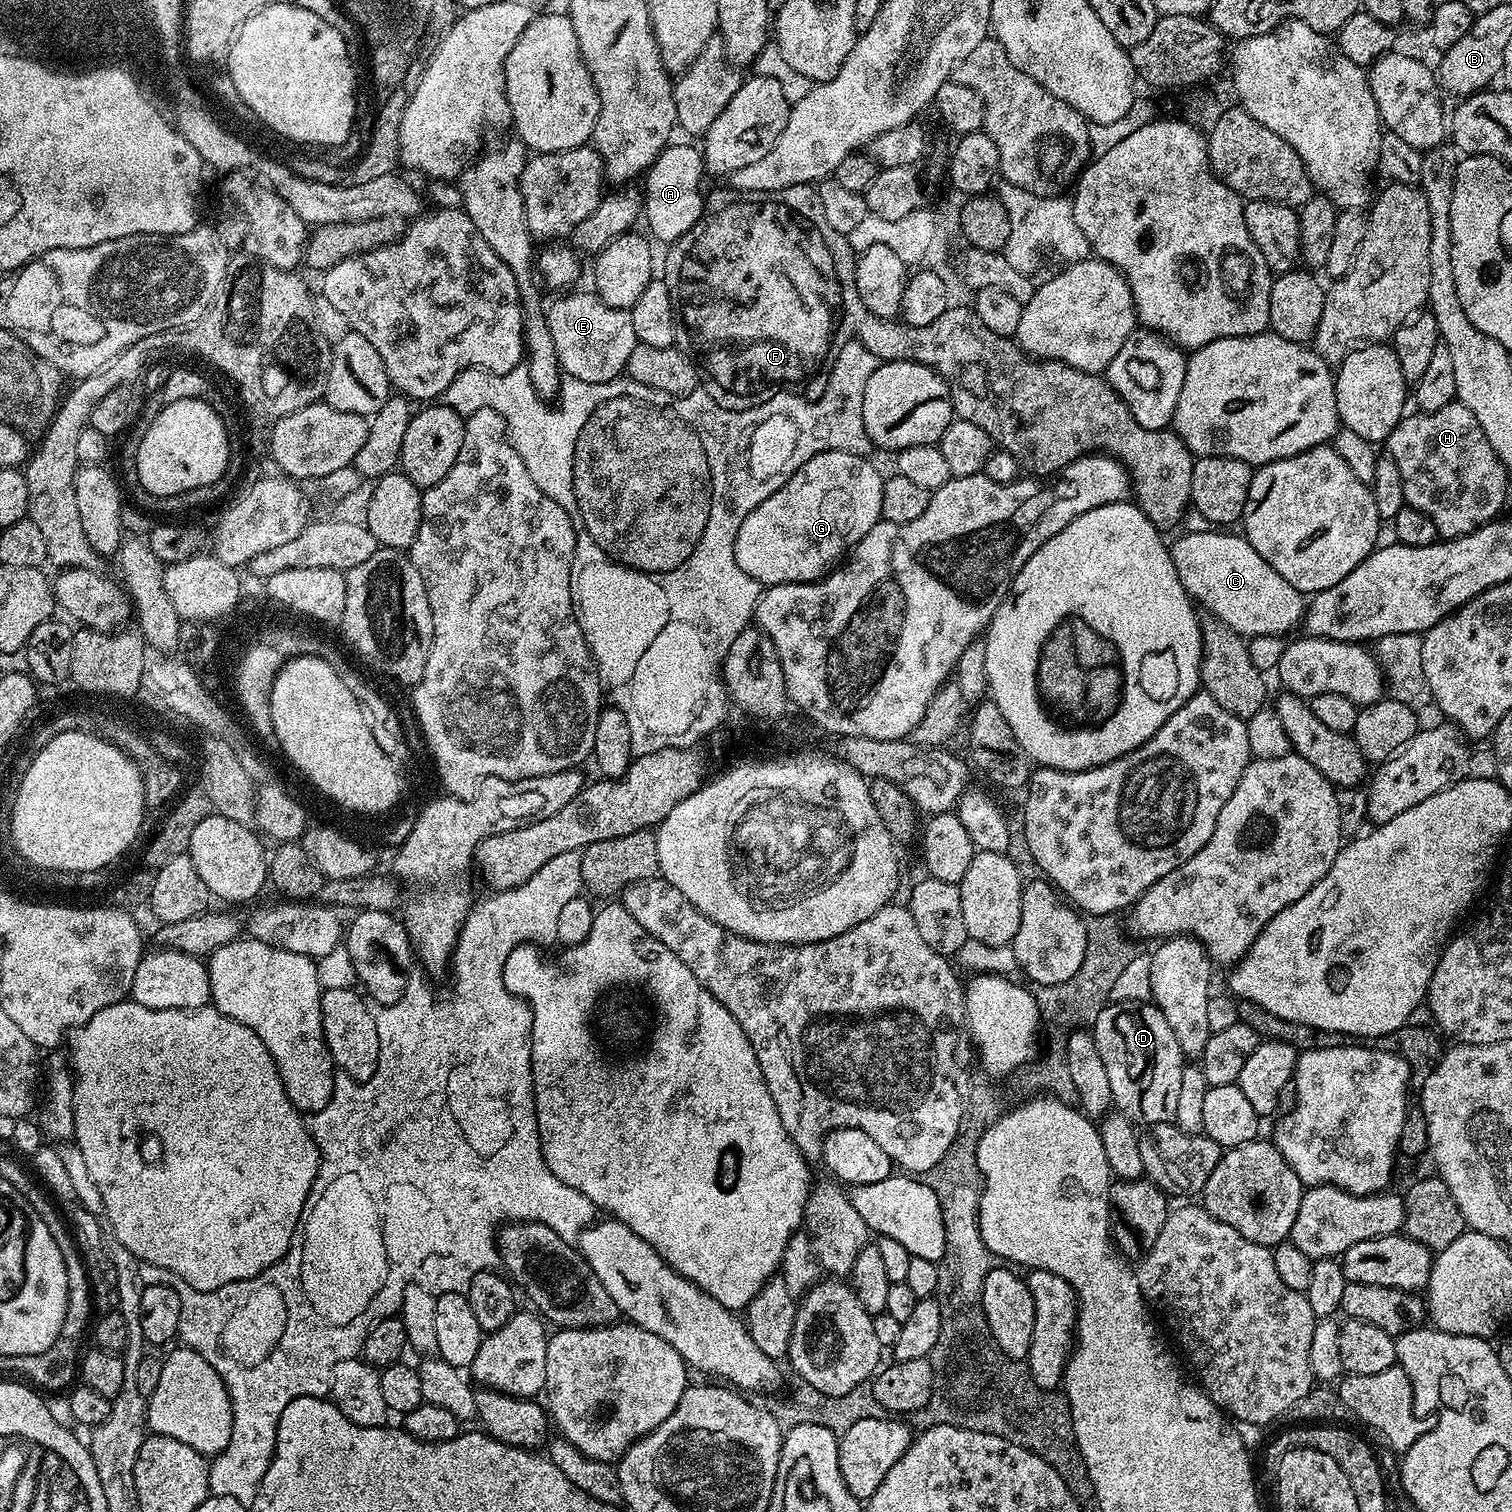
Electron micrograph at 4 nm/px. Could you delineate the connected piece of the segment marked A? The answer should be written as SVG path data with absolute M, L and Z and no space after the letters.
M684 142L688 144L676 143L669 143L667 148L660 151L656 156L656 161L648 168L642 180L642 191L644 194L644 207L642 212L646 220L648 216L649 230L647 229L647 231L657 241L659 241L658 239L665 240L665 242L677 240L684 232L689 232L694 226L694 222L698 222L706 211L706 196L705 193L700 193L700 179L703 178L704 172L706 173L706 165L701 149L697 145L695 148L692 145L695 143L692 142Z

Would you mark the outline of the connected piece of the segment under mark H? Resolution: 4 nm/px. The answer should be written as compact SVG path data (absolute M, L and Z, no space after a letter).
M1459 402L1447 404L1442 406L1440 410L1434 410L1433 412L1417 411L1415 415L1405 414L1401 416L1398 426L1394 426L1394 430L1388 435L1386 441L1386 447L1388 447L1386 448L1386 454L1390 458L1394 458L1394 462L1398 462L1398 471L1402 474L1402 490L1404 491L1405 505L1414 510L1422 510L1422 514L1426 514L1432 519L1437 533L1444 538L1465 536L1476 528L1481 528L1484 524L1497 519L1506 508L1504 499L1508 496L1508 476L1510 476L1510 472L1498 458L1498 454L1494 452L1494 446L1490 446L1490 442L1486 442L1486 434L1482 434L1482 426L1478 426L1478 418L1474 418L1474 414L1470 414L1470 410L1466 410L1466 406L1462 406Z

